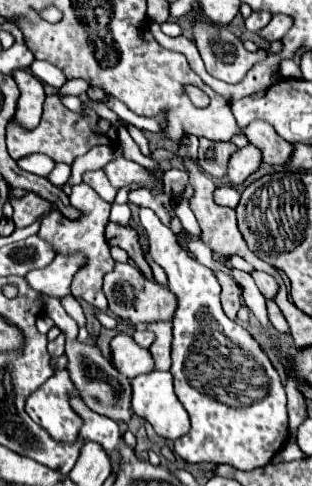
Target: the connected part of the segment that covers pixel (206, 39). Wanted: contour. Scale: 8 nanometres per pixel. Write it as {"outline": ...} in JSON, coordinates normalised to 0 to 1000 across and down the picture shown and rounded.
{"outline":[[[635,37],[628,53],[622,53],[622,82],[628,82],[628,95],[641,103],[641,115],[660,132],[660,148],[712,169],[731,169],[731,173],[763,173],[782,165],[788,148],[801,148],[801,140],[840,123],[853,123],[853,115],[865,115],[859,103],[833,99],[821,107],[795,107],[769,78],[756,70],[744,70],[737,62],[724,58],[705,58],[705,53],[686,53],[647,37]]]}

